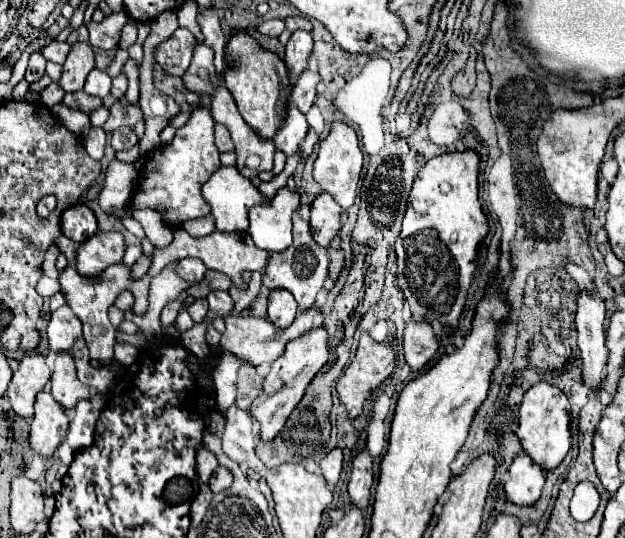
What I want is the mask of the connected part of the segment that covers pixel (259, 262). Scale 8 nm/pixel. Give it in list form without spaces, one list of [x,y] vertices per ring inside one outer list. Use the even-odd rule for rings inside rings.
[[[181,228],[181,230],[175,232],[175,238],[173,238],[173,242],[171,242],[169,246],[155,250],[155,256],[153,256],[153,262],[151,262],[149,270],[147,270],[147,276],[153,278],[153,276],[157,276],[169,262],[181,260],[181,258],[189,258],[189,256],[201,258],[201,260],[207,264],[209,270],[223,272],[227,278],[231,278],[233,286],[237,286],[237,288],[241,288],[241,290],[247,288],[247,282],[241,278],[241,274],[243,274],[243,272],[263,271],[263,268],[265,268],[267,262],[269,262],[269,252],[267,252],[267,250],[261,250],[261,248],[257,248],[257,246],[253,246],[253,240],[249,238],[247,232],[245,232],[245,234],[243,234],[243,232],[231,232],[231,234],[229,234],[229,232],[219,232],[219,230],[215,230],[215,232],[209,234],[209,236],[193,238],[193,236],[189,236],[189,234]]]

